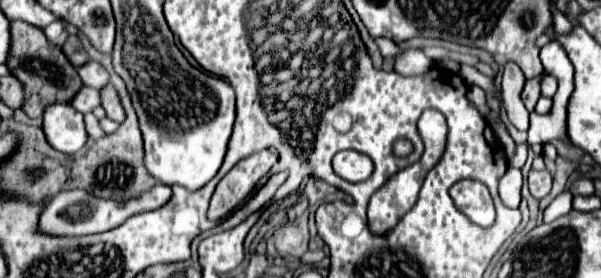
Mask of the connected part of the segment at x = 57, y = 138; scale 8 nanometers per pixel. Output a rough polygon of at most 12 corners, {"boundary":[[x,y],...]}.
{"boundary":[[69,104],[43,110],[47,142],[65,154],[87,142],[83,116]]}

